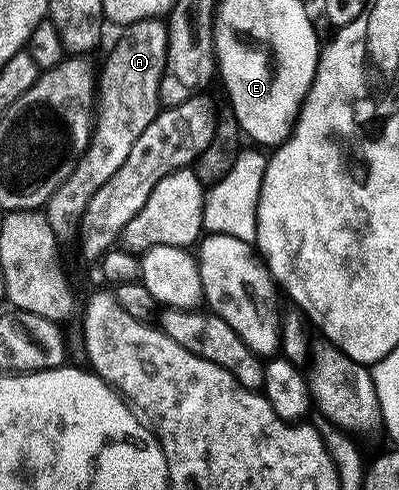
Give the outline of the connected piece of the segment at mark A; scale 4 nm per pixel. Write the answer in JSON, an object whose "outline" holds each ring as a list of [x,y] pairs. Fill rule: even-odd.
{"outline":[[[163,19],[139,20],[133,24],[127,25],[123,29],[120,41],[108,52],[108,57],[104,60],[104,65],[98,68],[98,83],[94,88],[94,120],[91,125],[88,144],[84,148],[84,153],[76,161],[74,170],[62,181],[66,189],[73,188],[76,194],[82,193],[86,198],[94,198],[101,186],[112,177],[112,174],[118,170],[122,162],[126,162],[126,149],[134,146],[138,142],[138,134],[150,126],[150,122],[156,117],[157,112],[161,111],[160,102],[160,83],[164,73],[164,64],[166,62],[166,50],[168,49],[168,25]],[[104,124],[116,124],[116,144],[120,148],[115,148],[112,144],[100,144],[108,136],[108,128]]]}

